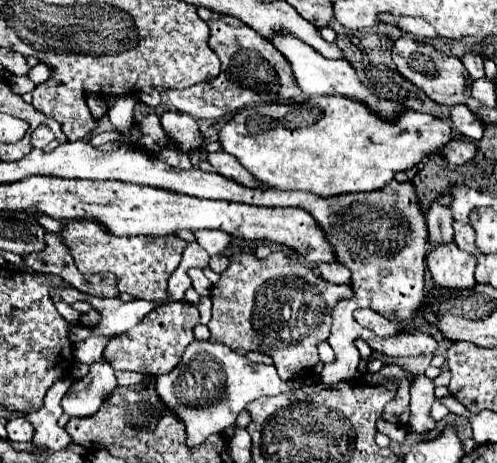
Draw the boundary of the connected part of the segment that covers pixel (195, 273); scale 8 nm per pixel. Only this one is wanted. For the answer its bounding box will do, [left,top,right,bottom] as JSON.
[188,268,212,296]

